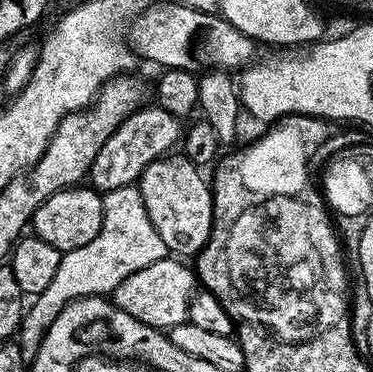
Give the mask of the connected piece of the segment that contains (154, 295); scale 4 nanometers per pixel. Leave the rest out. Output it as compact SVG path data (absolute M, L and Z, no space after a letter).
M166 255L163 259L151 263L151 267L135 271L135 275L129 275L113 290L113 304L127 311L127 315L139 319L139 323L147 323L153 329L168 331L185 323L189 315L189 303L195 296L195 273L190 266L188 269L185 265L188 264L184 260Z

